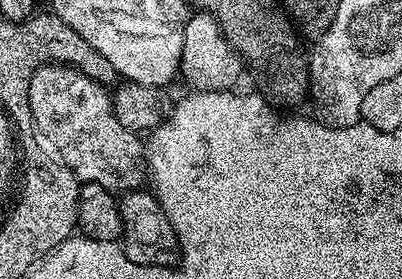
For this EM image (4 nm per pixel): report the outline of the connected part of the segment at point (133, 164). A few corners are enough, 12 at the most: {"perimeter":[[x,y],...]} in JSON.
{"perimeter":[[68,64],[34,69],[33,133],[79,181],[148,180],[111,93]]}

